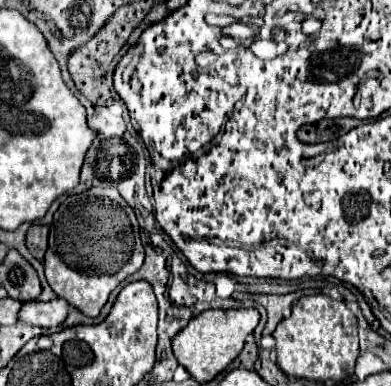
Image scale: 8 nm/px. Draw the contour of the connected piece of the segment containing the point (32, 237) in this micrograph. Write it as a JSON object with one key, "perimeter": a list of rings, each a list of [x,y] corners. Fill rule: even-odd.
{"perimeter":[[[32,225],[26,233],[26,245],[28,251],[42,261],[44,253],[46,253],[46,243],[48,243],[48,225]]]}

